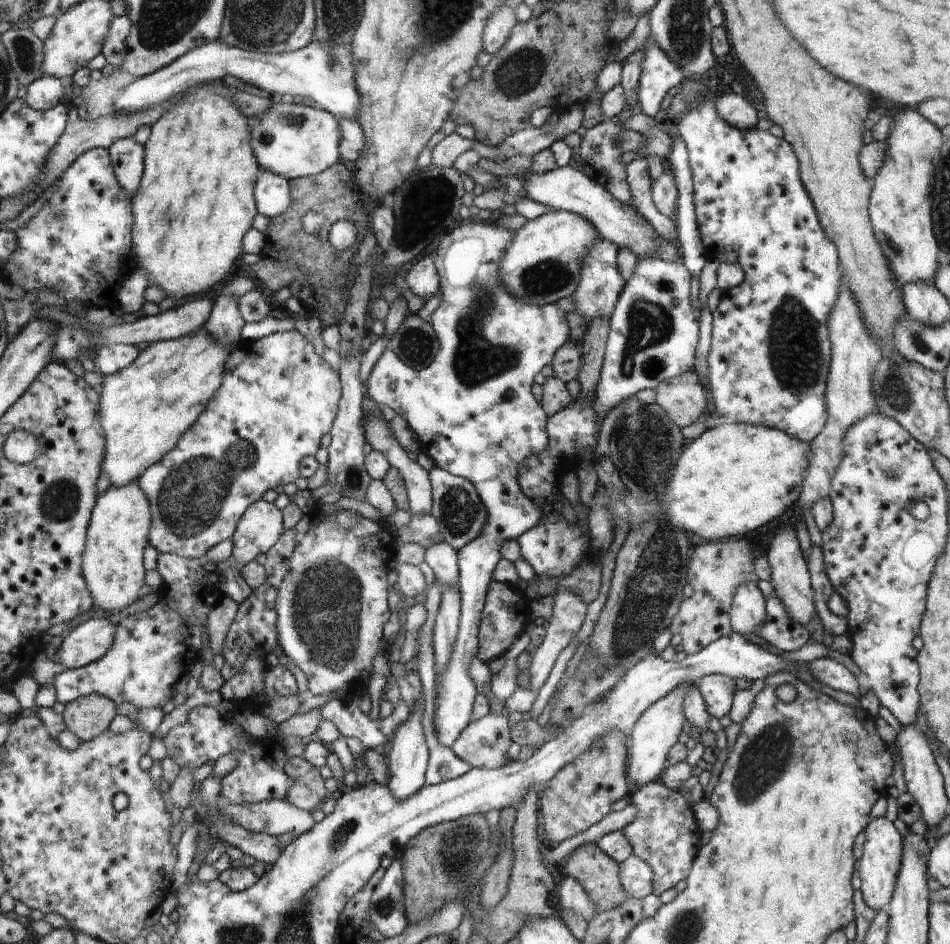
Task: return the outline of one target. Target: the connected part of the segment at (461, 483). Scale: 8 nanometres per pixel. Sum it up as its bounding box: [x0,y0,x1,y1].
[429,466,487,552]

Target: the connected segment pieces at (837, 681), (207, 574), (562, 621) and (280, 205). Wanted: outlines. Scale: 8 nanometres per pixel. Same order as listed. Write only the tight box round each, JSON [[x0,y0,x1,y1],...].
[[806,657,863,698],[55,553,253,709],[529,585,587,689],[254,171,292,219]]

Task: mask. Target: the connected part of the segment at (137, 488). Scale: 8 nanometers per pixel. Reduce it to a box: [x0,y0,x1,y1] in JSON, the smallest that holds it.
[84,479,153,610]

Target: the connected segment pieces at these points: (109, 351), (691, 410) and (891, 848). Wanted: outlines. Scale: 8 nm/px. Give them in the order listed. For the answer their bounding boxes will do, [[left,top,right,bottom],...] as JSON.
[[94,343,141,377],[654,370,708,426],[859,817,902,911]]

